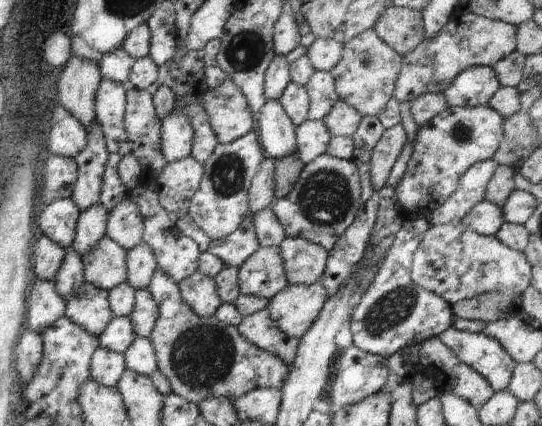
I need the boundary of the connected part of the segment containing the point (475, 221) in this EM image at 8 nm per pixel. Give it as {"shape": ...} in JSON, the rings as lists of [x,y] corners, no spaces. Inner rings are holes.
{"shape":[[[483,199],[461,221],[470,225],[474,232],[494,236],[503,225],[504,219],[501,207]]]}

